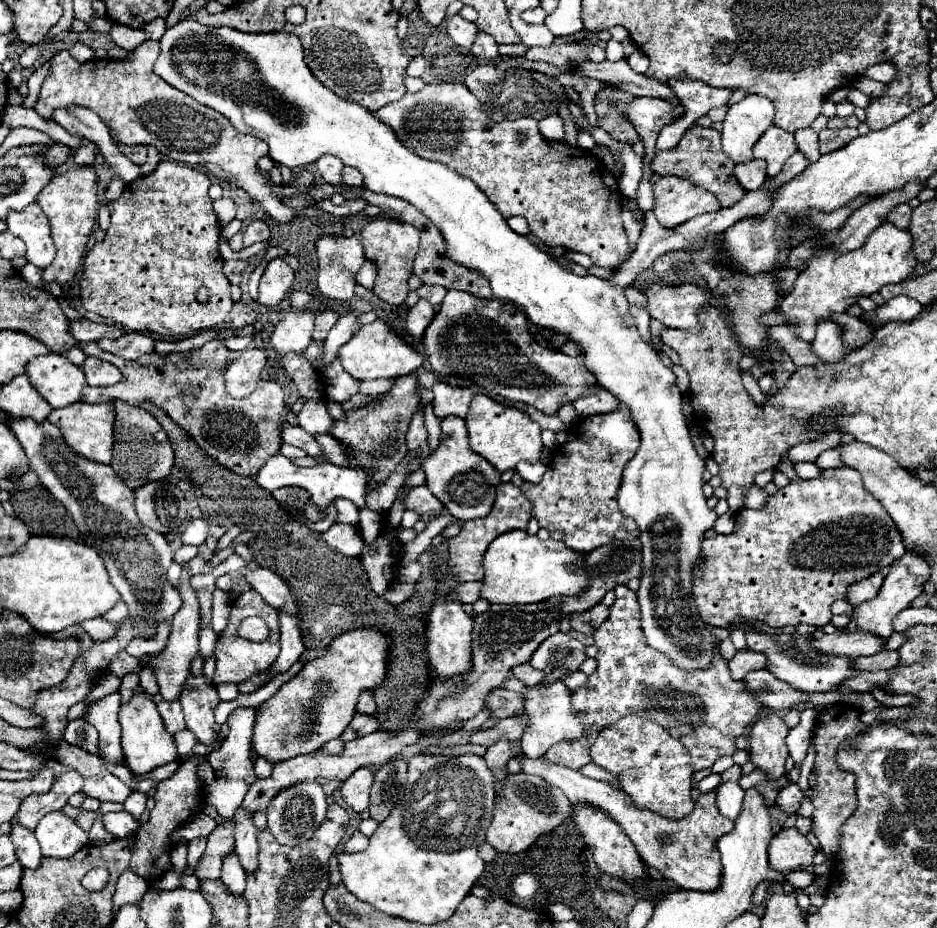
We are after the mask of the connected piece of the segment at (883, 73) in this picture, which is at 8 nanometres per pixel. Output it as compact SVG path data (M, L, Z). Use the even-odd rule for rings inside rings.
M880 63L865 70L864 75L875 81L889 83L896 77L896 69L890 63Z

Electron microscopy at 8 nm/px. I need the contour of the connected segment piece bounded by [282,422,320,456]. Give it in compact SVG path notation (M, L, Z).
M284 422L284 426L282 426L282 440L286 444L302 448L308 456L320 456L320 444L316 442L316 438L312 434L302 430L300 426L290 426L288 422Z

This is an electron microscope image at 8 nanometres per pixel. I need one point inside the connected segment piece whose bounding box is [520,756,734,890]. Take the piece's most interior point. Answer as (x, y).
(683, 850)

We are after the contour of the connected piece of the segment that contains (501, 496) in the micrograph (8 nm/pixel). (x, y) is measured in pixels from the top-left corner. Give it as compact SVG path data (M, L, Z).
M506 482L506 484L500 484L496 488L496 500L494 500L494 506L490 510L488 516L484 518L476 518L476 520L468 520L462 524L458 536L450 538L448 540L448 550L450 550L450 566L452 566L452 572L456 574L456 578L460 582L468 582L468 580L482 580L484 576L484 568L482 568L482 558L486 554L486 548L490 546L490 542L494 538L498 538L500 534L504 532L510 532L510 530L526 530L528 526L528 520L530 520L530 502L528 498L522 494L522 490L518 486L514 486L512 482Z

